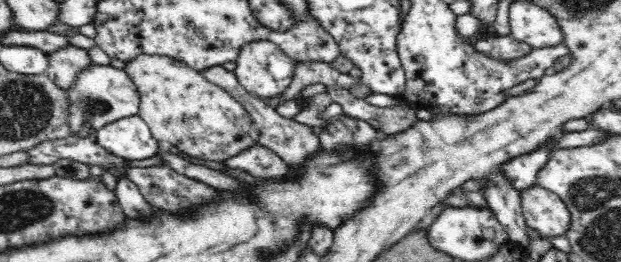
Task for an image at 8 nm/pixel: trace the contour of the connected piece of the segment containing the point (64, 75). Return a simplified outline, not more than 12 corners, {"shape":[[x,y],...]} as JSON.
{"shape":[[68,44],[48,54],[46,74],[65,90],[92,62]]}

